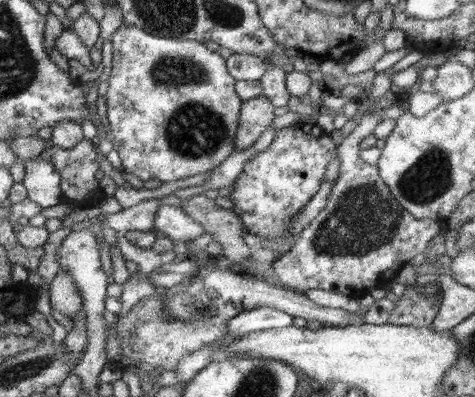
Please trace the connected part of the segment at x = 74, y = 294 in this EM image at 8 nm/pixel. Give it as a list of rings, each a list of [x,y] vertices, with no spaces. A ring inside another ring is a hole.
[[[59,269],[50,285],[50,303],[54,310],[60,311],[71,320],[78,315],[78,309],[83,307],[80,291],[64,269]]]

